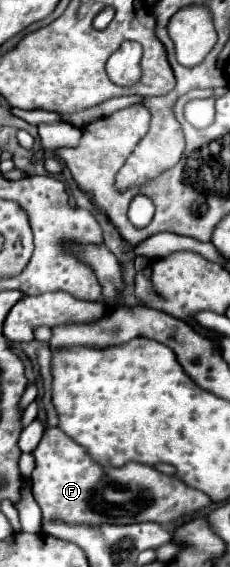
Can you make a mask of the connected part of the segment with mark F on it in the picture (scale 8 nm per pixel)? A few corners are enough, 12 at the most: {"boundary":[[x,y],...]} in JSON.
{"boundary":[[62,429],[34,449],[42,519],[166,525],[206,493],[144,463],[102,467]]}

